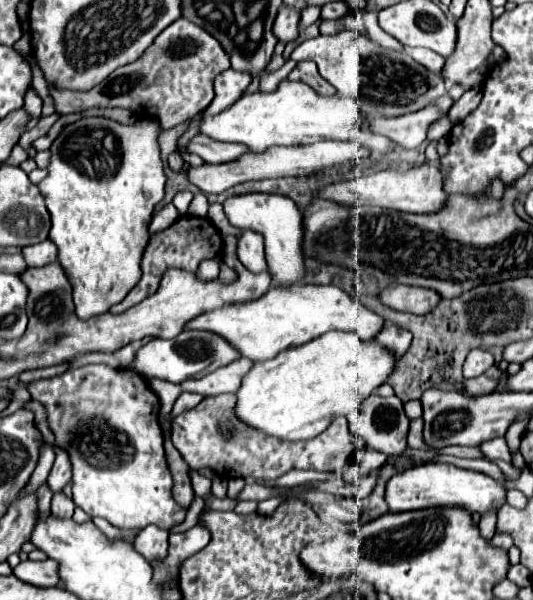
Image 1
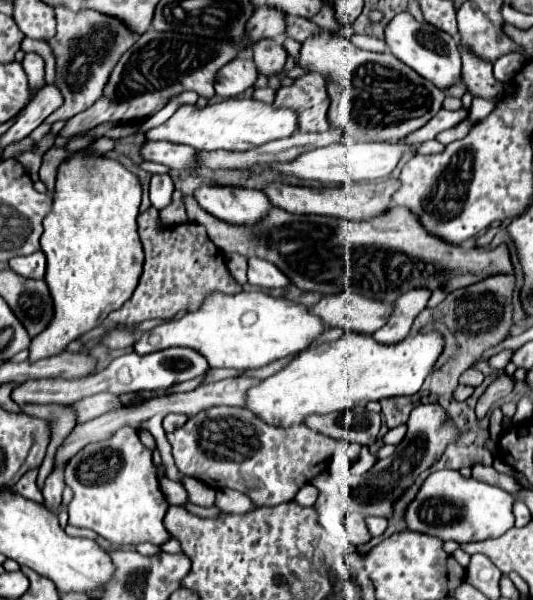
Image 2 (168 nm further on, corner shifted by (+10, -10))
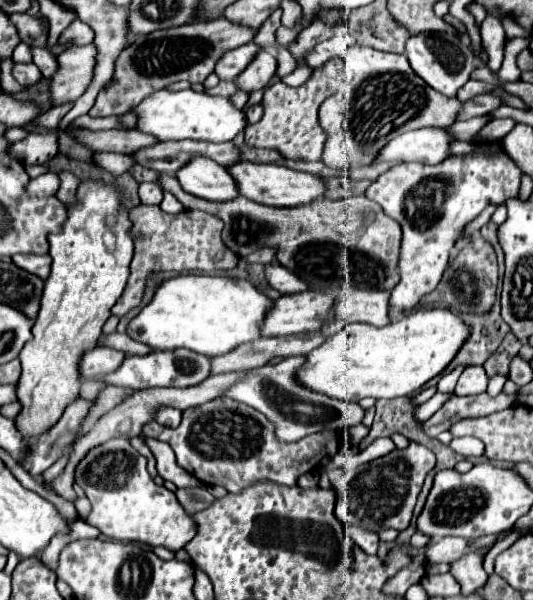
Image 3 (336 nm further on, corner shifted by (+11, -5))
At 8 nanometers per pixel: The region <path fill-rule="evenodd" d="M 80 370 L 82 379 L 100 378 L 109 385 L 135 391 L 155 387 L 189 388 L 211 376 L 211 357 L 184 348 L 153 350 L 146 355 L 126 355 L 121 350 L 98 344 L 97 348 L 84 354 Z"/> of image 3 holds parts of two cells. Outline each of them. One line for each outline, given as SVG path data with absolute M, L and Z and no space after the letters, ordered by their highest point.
M98 344L97 348L84 354L80 362L82 379L99 379L116 371L127 355L121 350Z
M153 350L146 355L127 355L116 371L101 377L109 385L131 390L144 390L155 387L189 388L201 384L211 376L211 357L193 350Z

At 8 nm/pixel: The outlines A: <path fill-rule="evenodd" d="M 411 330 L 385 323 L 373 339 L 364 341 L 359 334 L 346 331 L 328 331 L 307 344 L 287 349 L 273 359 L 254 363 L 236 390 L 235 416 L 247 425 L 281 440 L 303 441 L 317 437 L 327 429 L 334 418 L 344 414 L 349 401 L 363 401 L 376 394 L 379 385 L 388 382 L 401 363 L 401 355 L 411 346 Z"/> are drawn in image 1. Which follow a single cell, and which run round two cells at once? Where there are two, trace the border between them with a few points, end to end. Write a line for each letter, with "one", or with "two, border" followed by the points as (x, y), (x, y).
A: two, border (373, 338), (381, 345), (392, 349), (399, 356)

